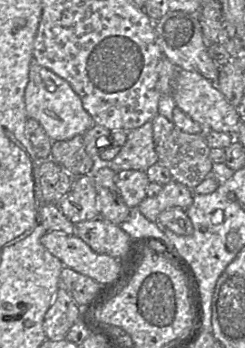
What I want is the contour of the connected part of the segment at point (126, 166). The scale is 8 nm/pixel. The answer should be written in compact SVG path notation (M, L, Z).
M147 122L136 129L128 131L126 142L121 147L119 153L109 163L102 165L107 165L111 170L113 170L116 173L121 172L123 170L139 170L145 172L151 165L157 162L158 162L158 155L156 153L153 140L152 122Z

